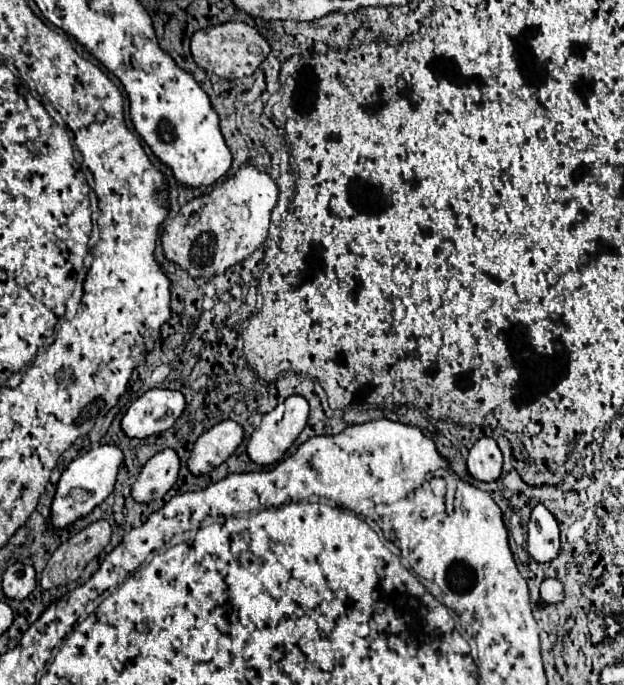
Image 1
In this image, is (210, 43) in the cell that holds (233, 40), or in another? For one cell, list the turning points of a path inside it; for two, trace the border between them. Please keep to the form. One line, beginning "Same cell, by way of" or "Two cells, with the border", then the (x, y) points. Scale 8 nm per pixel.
Same cell, by way of (222, 47)

